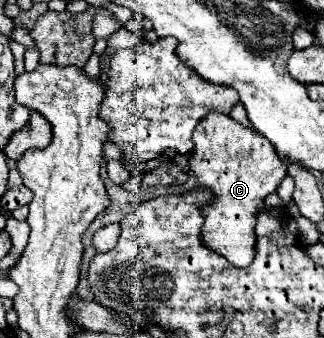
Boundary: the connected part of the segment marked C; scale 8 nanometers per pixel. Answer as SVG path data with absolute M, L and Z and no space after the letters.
M211 110L197 124L193 142L195 150L189 156L189 166L197 176L197 184L211 188L215 194L213 204L205 208L203 244L225 256L233 266L249 266L255 256L255 214L263 210L265 196L275 192L287 176L291 160L281 158L265 136L219 110Z

